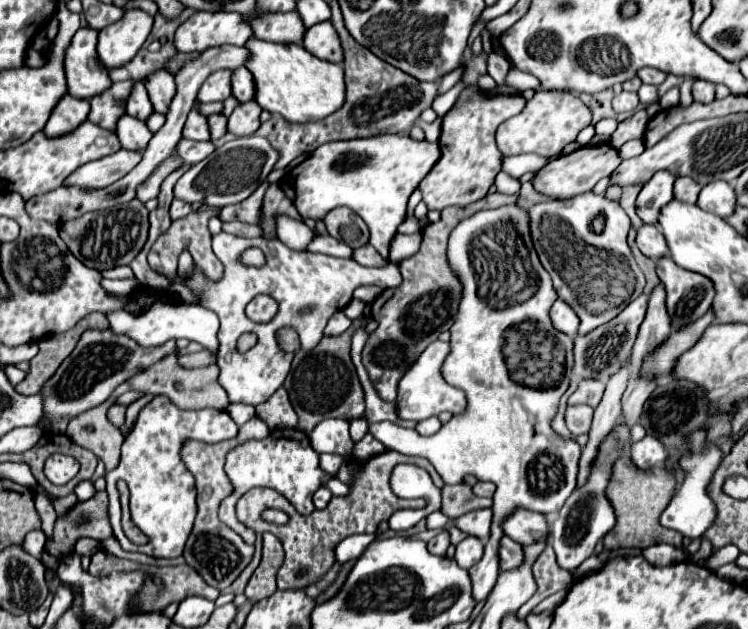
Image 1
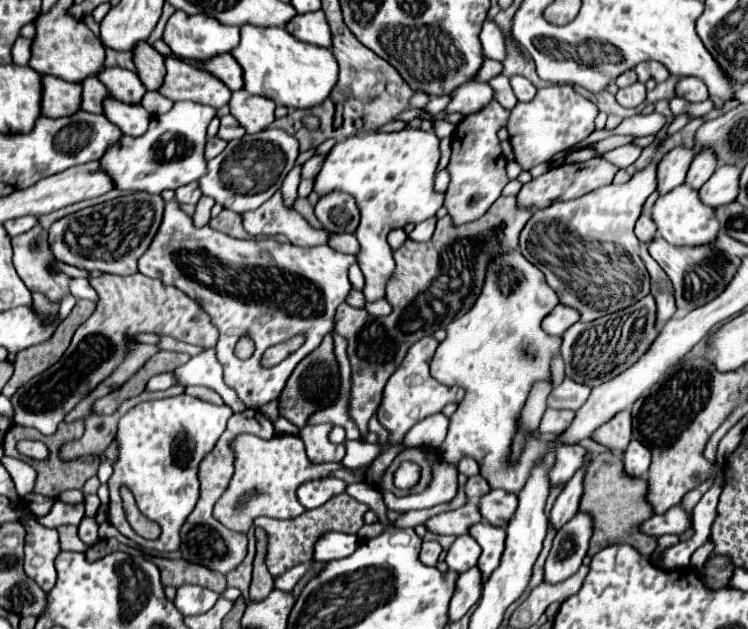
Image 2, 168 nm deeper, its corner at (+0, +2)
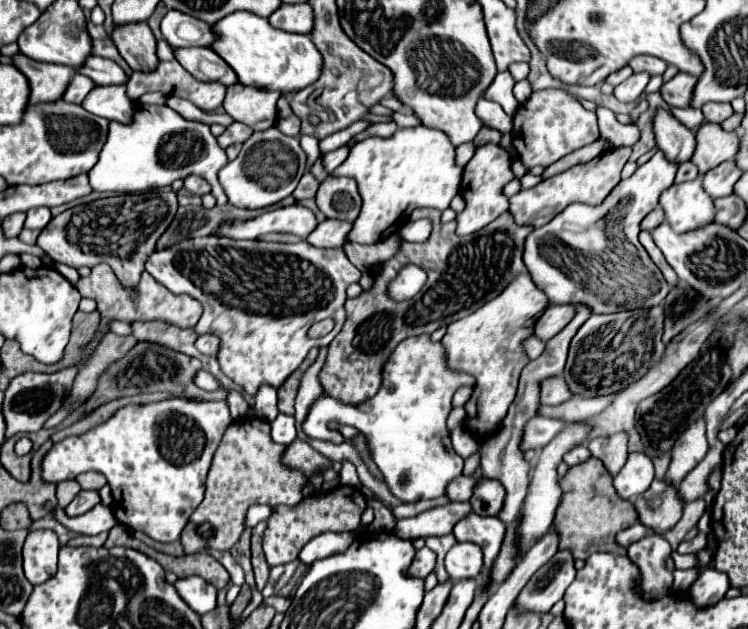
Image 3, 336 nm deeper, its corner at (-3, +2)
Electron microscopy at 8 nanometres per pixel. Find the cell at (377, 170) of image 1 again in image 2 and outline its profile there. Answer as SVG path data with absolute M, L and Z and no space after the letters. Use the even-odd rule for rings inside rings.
M403 129L399 133L367 133L335 143L315 177L313 191L319 197L331 191L345 191L357 201L361 215L355 232L361 243L357 259L359 265L361 261L371 265L371 303L385 295L387 279L395 269L387 235L407 223L431 219L443 205L443 195L433 191L433 173L439 157L439 139L433 131Z

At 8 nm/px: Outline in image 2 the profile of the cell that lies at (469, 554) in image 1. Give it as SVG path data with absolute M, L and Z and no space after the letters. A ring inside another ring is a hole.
M461 535L449 547L445 561L447 561L449 569L463 573L463 571L471 569L473 565L477 565L479 555L481 555L481 547L475 543L475 539L471 535Z

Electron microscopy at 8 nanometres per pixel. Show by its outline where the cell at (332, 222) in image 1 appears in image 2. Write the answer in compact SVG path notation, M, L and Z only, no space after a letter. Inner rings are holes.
M333 191L319 199L315 215L329 233L355 233L359 227L359 209L355 199L341 191Z

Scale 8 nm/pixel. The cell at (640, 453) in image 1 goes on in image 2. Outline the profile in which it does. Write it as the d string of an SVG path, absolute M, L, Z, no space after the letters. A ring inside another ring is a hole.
M633 439L629 443L629 447L625 449L623 459L625 459L627 475L645 477L647 475L647 467L651 465L651 451L647 451L647 447L643 447L643 443Z

